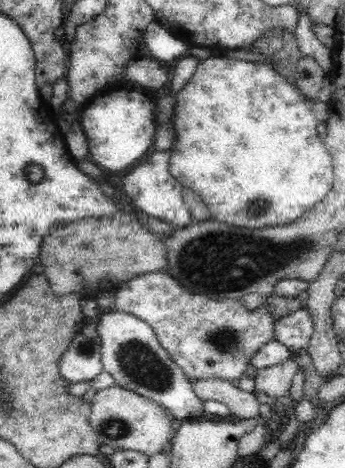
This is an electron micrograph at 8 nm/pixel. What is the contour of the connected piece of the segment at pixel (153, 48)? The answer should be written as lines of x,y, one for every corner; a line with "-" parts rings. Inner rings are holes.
156,20
148,25
143,37
146,54
154,57
154,59
158,59
158,61
164,60
164,62
168,62
168,60
176,60
189,47
184,41
171,33
169,29
165,29

